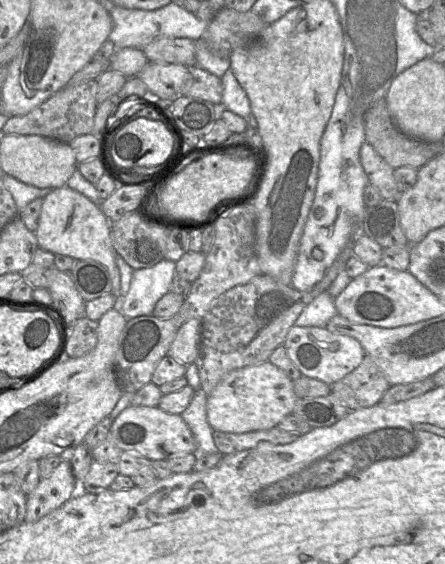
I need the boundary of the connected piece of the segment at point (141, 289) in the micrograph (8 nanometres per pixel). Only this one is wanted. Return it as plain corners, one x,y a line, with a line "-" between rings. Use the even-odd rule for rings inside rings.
163,259
150,268
135,269
128,293
124,297
121,295
116,297
116,306
114,308
120,311
127,319
138,316
151,316
158,300
169,292
171,281
176,273
175,265
174,261

